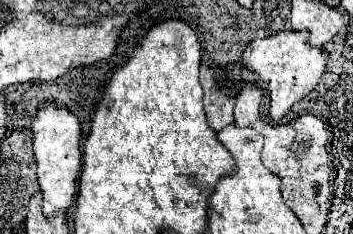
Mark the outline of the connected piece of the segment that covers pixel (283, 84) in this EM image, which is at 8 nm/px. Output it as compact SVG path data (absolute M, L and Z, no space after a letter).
M280 31L276 35L254 39L242 53L242 67L260 75L262 87L270 97L270 119L278 121L296 101L308 95L326 71L326 53L322 49L310 47L306 43L308 35L304 31Z

